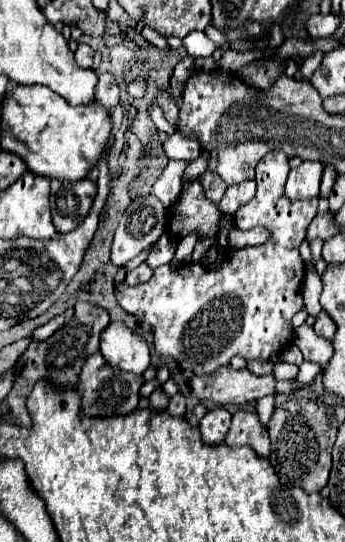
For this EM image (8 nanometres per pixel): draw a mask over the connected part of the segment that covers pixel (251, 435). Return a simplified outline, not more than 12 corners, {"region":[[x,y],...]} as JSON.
{"region":[[255,412],[233,414],[225,444],[269,458],[269,434]]}

